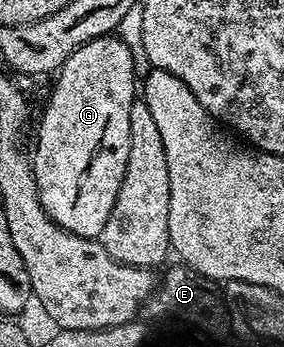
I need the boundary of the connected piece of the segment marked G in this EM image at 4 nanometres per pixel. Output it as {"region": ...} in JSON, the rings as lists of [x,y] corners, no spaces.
{"region":[[[118,36],[97,38],[76,48],[76,52],[72,52],[61,70],[57,71],[54,80],[54,91],[38,122],[38,143],[32,153],[32,169],[40,204],[60,228],[76,236],[97,239],[104,224],[108,224],[108,212],[112,212],[112,204],[120,192],[128,164],[128,116],[136,101],[134,54],[129,44],[121,42]]]}

